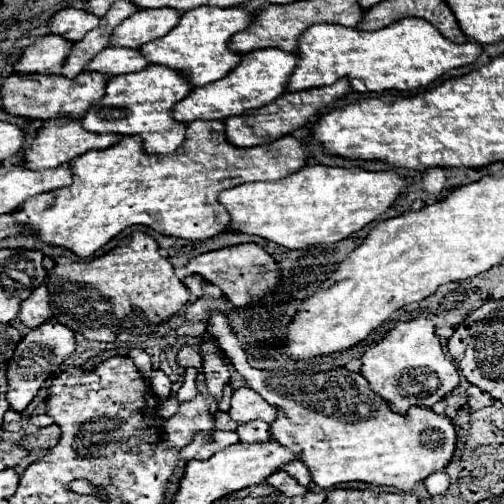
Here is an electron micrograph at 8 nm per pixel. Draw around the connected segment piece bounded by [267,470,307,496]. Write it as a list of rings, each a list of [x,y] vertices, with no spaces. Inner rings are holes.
[[[283,470],[273,472],[273,474],[269,476],[267,484],[271,484],[273,488],[281,490],[281,492],[283,492],[283,494],[287,494],[287,496],[301,496],[301,494],[305,494],[305,492],[307,492],[307,488],[305,488],[305,486],[301,486],[293,476],[289,476],[289,474],[287,474],[287,472],[283,472]]]

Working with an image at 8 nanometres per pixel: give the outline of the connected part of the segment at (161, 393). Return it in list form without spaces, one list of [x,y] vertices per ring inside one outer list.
[[[155,370],[151,374],[151,386],[153,386],[153,392],[163,400],[171,394],[171,380],[161,372],[161,370]]]

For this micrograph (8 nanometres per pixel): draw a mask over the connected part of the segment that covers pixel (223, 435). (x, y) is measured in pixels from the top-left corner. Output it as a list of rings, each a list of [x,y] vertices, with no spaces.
[[[201,430],[193,436],[191,444],[181,450],[183,460],[207,460],[215,452],[239,442],[235,432],[219,432],[219,430]]]

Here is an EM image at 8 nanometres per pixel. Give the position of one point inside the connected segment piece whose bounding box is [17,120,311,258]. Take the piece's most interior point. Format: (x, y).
(108, 194)

